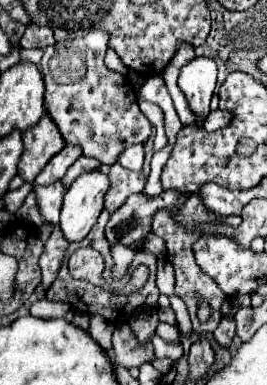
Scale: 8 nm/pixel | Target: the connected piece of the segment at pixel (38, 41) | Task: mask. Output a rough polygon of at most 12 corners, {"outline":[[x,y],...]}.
{"outline":[[32,23],[20,49],[46,49],[56,39],[48,27]]}

